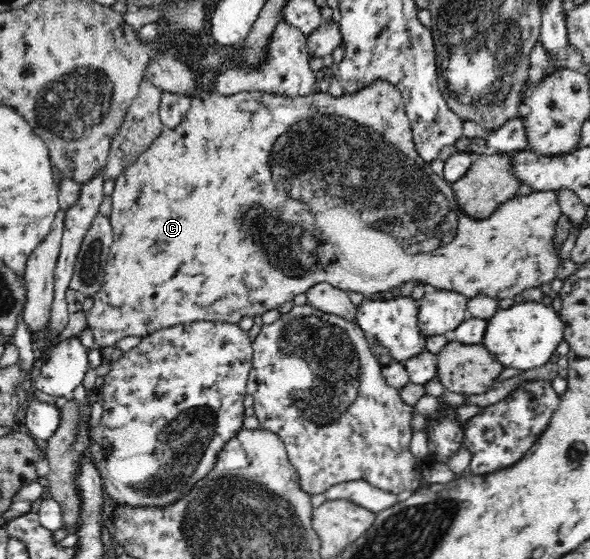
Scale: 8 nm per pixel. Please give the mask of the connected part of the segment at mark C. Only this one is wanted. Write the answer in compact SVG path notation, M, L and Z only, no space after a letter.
M378 79L352 95L338 97L321 91L295 98L260 92L240 92L228 97L198 92L192 97L180 125L165 127L155 137L151 147L114 179L111 213L108 217L114 239L108 262L104 266L104 283L96 291L93 305L86 312L87 327L93 331L95 343L100 348L114 347L124 337L144 337L152 331L178 324L195 321L238 324L243 317L254 318L270 309L278 309L286 301L292 301L297 295L306 293L310 287L322 282L346 293L355 291L366 297L391 296L402 285L412 282L414 285L422 283L427 290L452 290L468 299L484 295L500 301L504 298L513 299L526 288L540 287L556 279L555 274L563 260L559 256L560 247L555 247L553 242L555 227L561 215L556 192L536 190L520 199L509 199L484 219L466 215L456 203L457 197L451 184L446 178L437 175L430 162L424 160L415 149L402 94L389 81Z

